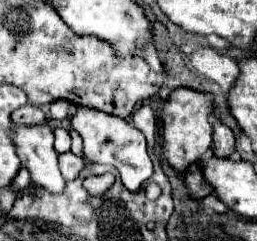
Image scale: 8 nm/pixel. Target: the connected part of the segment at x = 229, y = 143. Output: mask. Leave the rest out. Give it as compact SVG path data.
M214 122L214 142L212 142L212 152L216 156L222 156L222 158L228 158L232 152L234 152L234 144L236 144L236 136L234 132L224 126L222 122Z

